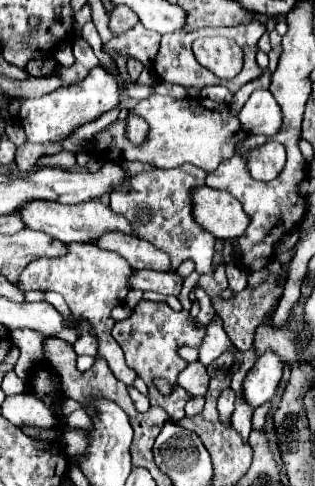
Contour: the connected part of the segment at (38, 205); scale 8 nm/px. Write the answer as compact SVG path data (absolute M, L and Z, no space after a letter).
M92 199L78 205L62 205L54 201L32 201L18 215L22 217L28 229L42 231L64 243L96 243L104 233L110 233L110 231L120 231L136 237L134 229L130 227L130 221L124 215L110 211L110 205L102 203L102 199Z

